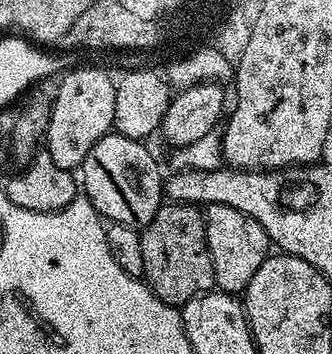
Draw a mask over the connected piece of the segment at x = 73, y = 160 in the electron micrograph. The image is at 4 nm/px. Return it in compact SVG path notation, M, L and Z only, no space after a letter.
M97 67L70 69L60 76L57 96L53 107L48 108L49 124L45 126L43 136L44 150L59 165L59 169L73 171L80 168L81 162L95 149L95 145L104 135L114 130L115 93L117 85L114 76L100 71Z

